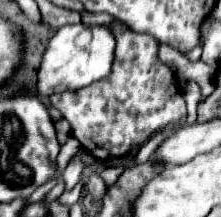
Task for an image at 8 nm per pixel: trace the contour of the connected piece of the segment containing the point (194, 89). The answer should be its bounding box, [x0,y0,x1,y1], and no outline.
[183,80,201,124]

